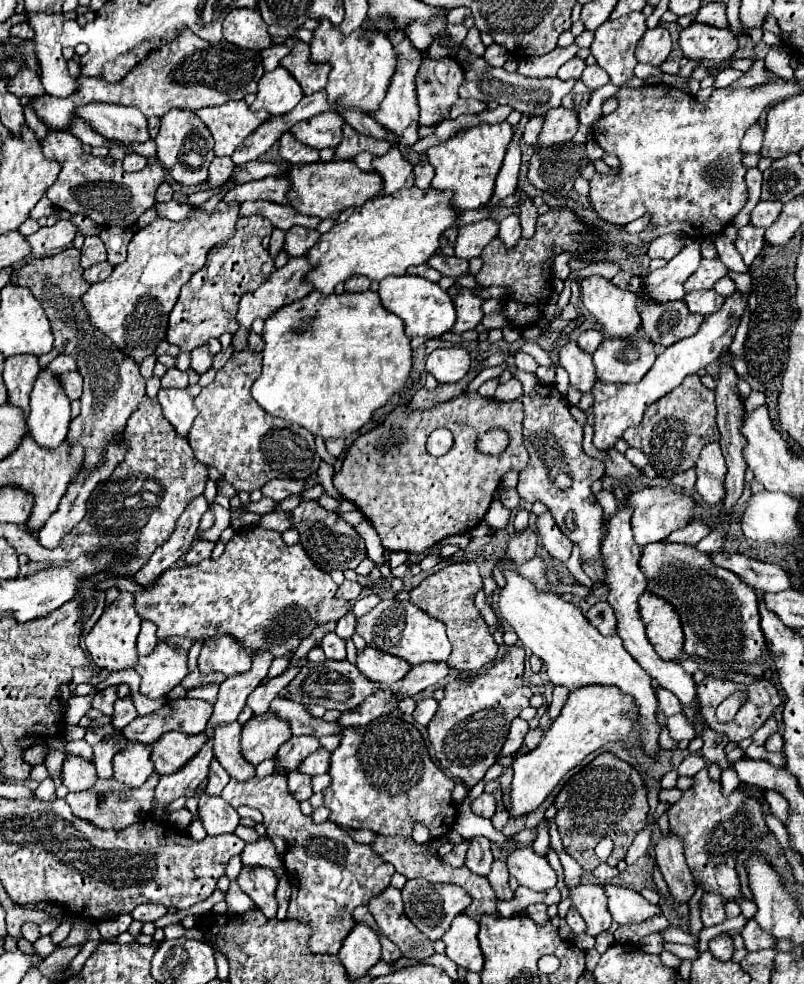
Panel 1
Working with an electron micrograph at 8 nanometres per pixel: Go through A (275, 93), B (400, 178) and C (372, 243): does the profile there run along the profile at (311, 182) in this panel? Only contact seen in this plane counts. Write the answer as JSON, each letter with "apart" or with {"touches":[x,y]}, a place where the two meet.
{"A":"apart","B":{"touches":[381,179]},"C":{"touches":[368,200]}}

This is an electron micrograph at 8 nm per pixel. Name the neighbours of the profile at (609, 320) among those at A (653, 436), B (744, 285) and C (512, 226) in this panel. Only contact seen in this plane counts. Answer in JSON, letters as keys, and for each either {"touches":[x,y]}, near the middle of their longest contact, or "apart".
{"A":"apart","B":"apart","C":"apart"}

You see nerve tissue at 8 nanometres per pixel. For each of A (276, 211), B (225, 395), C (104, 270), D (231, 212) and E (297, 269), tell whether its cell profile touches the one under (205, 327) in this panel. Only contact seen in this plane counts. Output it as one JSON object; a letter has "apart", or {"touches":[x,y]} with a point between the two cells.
{"A":{"touches":[262,216]},"B":"apart","C":"apart","D":{"touches":[195,274]},"E":{"touches":[244,294]}}

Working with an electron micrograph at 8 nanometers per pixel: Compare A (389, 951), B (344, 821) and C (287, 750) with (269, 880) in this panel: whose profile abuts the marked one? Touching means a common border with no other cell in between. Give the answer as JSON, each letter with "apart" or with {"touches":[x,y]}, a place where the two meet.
{"A":"apart","B":"apart","C":"apart"}

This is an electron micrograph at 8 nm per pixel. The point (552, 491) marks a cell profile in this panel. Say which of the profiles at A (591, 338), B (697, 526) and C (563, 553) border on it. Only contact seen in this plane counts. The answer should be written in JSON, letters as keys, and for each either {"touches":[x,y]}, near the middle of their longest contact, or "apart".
{"A":"apart","B":"apart","C":{"touches":[559,528]}}

